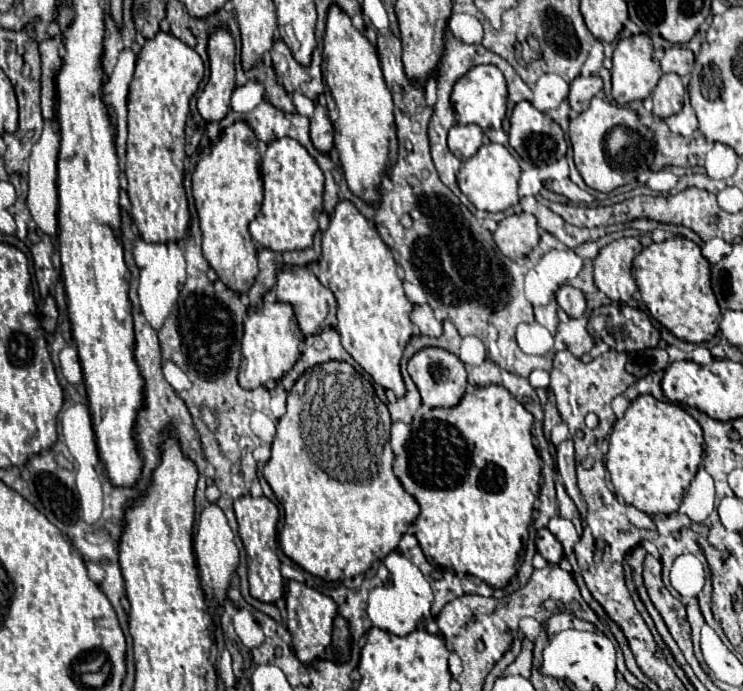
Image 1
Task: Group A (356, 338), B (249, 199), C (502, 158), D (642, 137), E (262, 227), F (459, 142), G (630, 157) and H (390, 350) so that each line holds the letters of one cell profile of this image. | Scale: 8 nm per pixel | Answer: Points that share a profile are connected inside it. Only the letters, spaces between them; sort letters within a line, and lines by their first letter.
A H
B
C
D G
E
F

